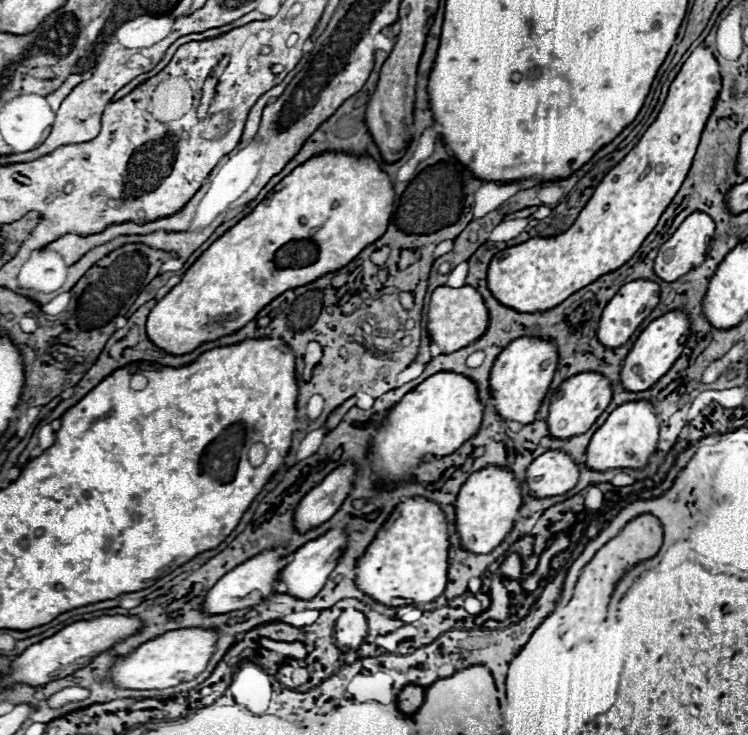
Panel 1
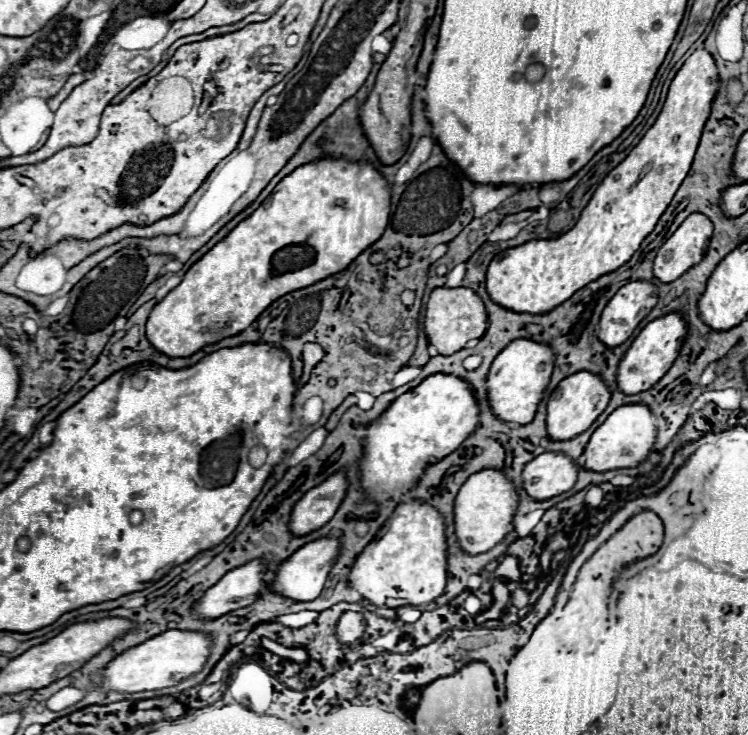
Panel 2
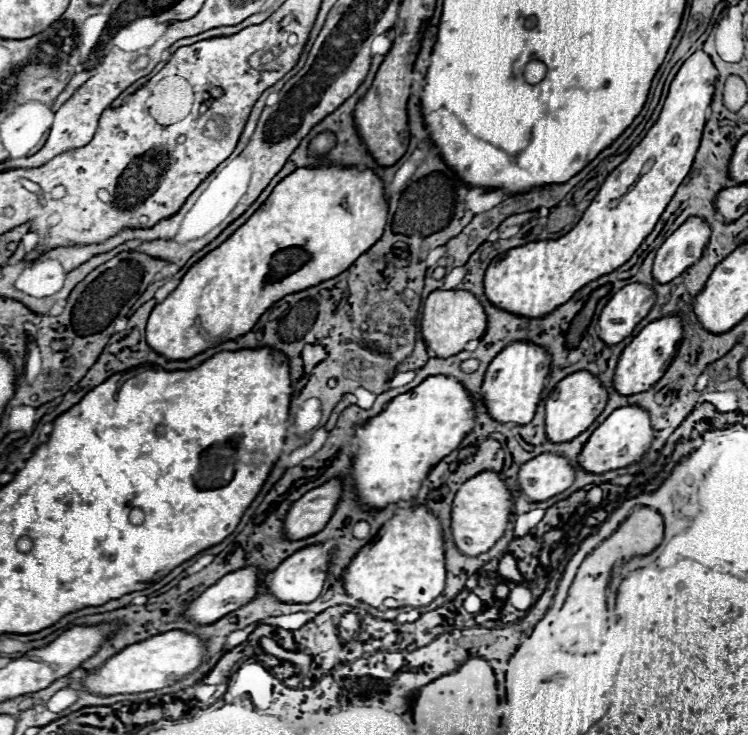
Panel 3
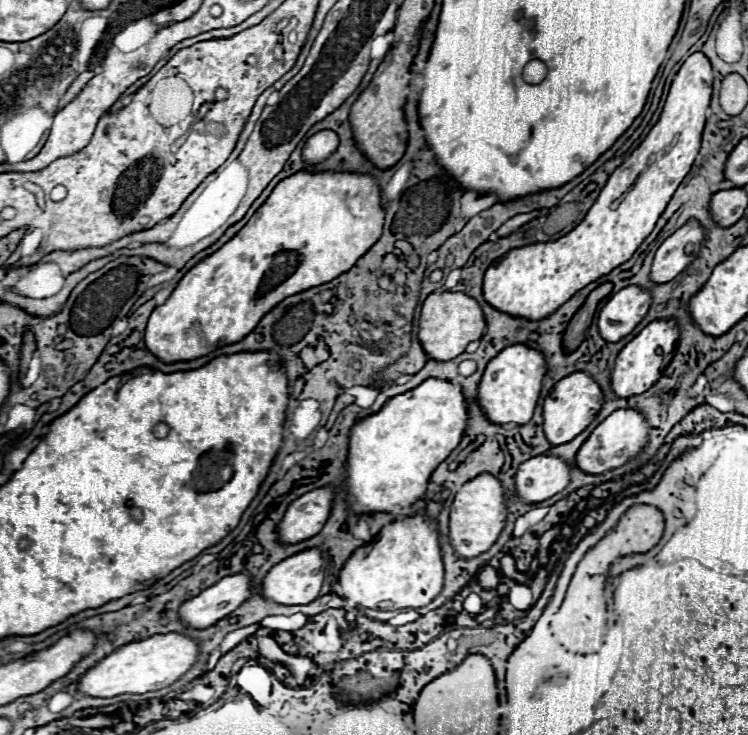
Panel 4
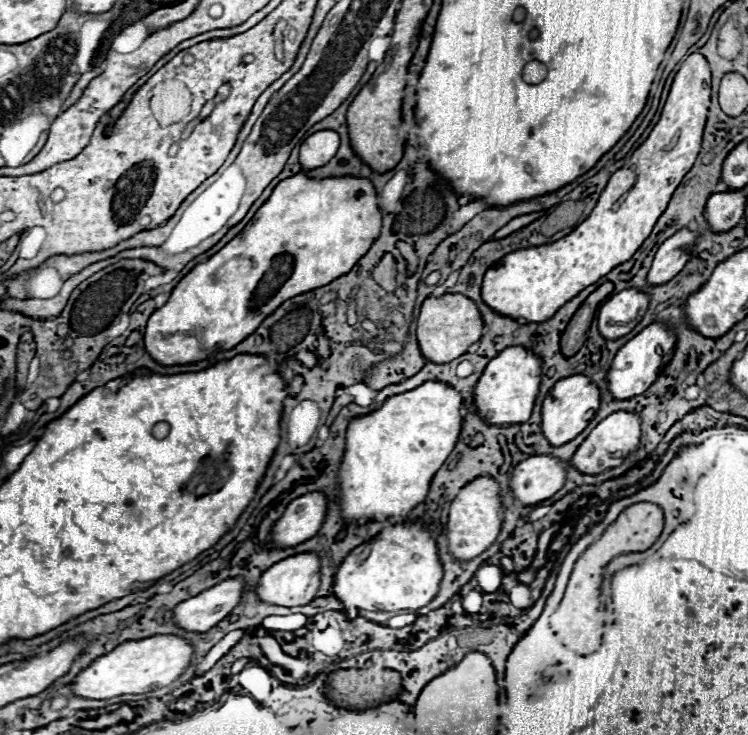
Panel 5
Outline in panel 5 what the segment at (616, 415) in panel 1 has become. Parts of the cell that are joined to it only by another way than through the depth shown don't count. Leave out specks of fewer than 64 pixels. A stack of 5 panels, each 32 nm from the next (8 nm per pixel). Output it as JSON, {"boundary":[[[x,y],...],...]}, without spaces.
{"boundary":[[[614,412],[608,418],[604,418],[592,432],[590,436],[580,444],[580,448],[576,450],[574,458],[570,460],[570,464],[584,472],[584,474],[600,474],[604,470],[616,468],[622,464],[622,460],[626,460],[632,452],[636,452],[640,448],[640,440],[642,440],[642,420],[638,414],[634,412]]]}

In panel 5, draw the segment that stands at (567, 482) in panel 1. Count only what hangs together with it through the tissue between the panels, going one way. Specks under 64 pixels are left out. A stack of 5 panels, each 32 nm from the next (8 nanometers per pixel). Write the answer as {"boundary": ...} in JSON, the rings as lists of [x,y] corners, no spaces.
{"boundary":[[[532,456],[520,462],[510,476],[512,494],[524,506],[548,500],[558,490],[562,490],[564,484],[566,466],[552,456]]]}

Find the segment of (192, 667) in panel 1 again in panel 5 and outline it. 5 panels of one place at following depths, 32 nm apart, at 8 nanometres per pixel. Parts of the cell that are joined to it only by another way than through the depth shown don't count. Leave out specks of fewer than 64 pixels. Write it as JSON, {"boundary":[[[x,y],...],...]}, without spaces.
{"boundary":[[[156,634],[144,640],[124,642],[116,646],[116,650],[112,650],[110,654],[100,656],[84,672],[80,672],[74,684],[70,684],[70,690],[76,696],[94,700],[106,700],[122,694],[152,692],[178,680],[178,676],[192,664],[192,658],[194,658],[194,646],[188,640],[174,634]]]}

